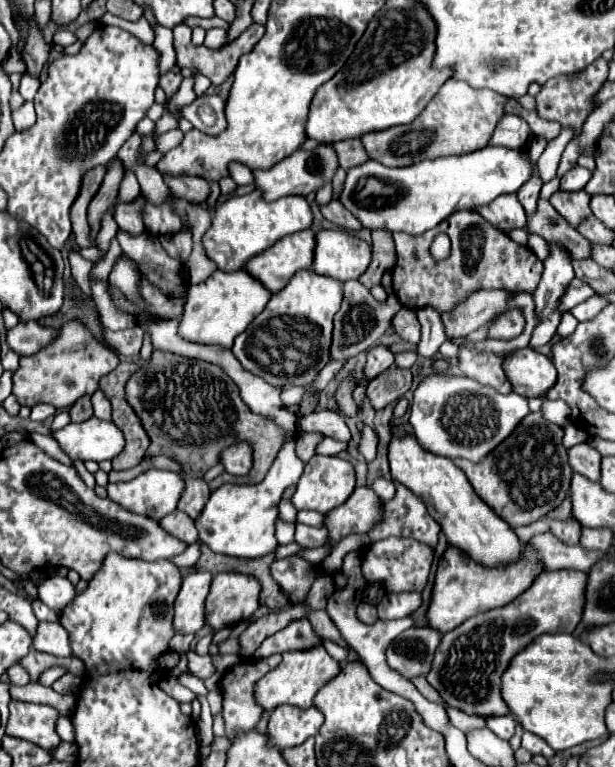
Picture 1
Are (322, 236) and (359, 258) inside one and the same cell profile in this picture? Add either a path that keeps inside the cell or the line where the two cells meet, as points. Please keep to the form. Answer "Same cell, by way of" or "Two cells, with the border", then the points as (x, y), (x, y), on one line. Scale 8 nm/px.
Same cell, by way of (341, 249)

